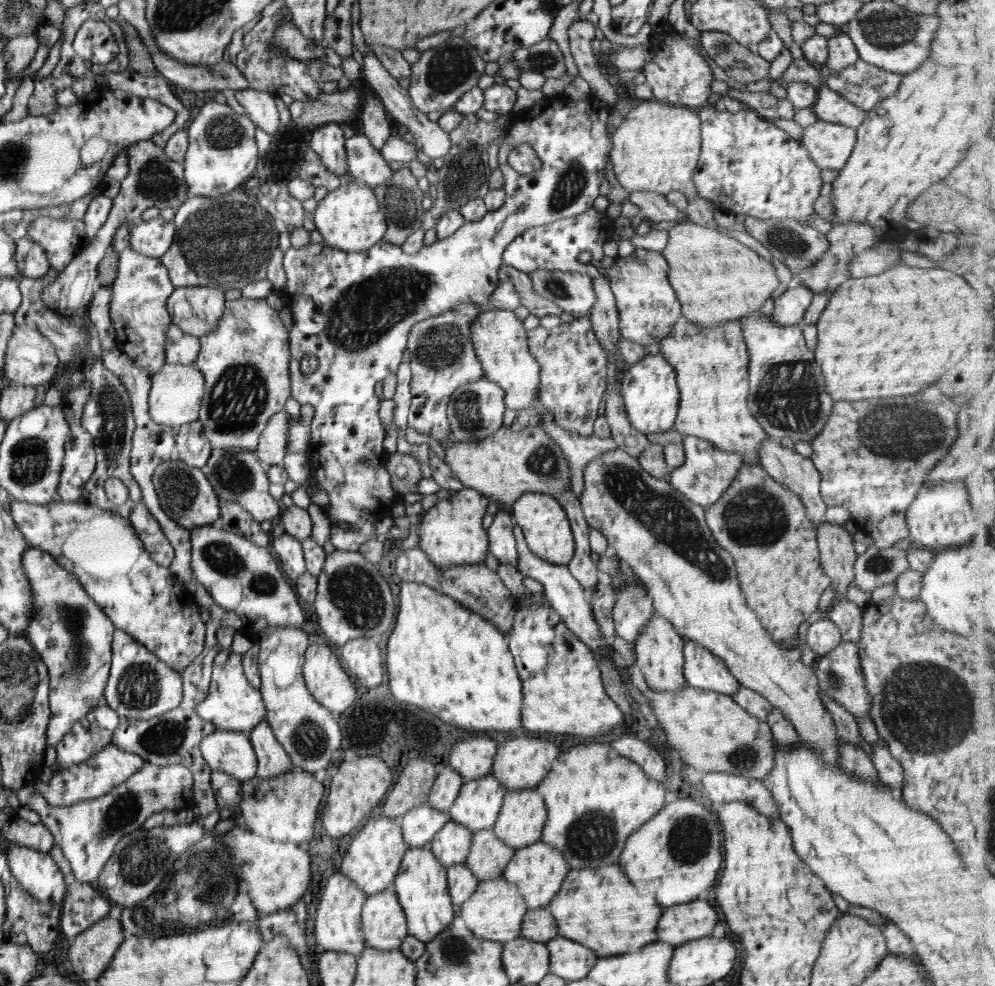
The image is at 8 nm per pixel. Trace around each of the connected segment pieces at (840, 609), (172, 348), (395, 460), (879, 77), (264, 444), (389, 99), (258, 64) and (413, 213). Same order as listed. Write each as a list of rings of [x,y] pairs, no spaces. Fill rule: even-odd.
[[[846,600],[833,602],[827,611],[826,618],[839,628],[844,641],[857,644],[860,638],[862,615],[863,609]]]
[[[170,324],[166,331],[165,362],[172,365],[195,365],[200,347],[198,337],[185,334],[178,326]]]
[[[392,453],[385,462],[387,473],[390,474],[391,485],[397,494],[410,498],[418,498],[415,484],[423,478],[420,472],[419,462],[406,453]]]
[[[859,59],[842,71],[830,71],[825,86],[855,104],[870,111],[880,101],[896,94],[904,76],[880,69]]]
[[[286,410],[273,414],[266,428],[261,432],[255,450],[264,470],[267,471],[270,467],[283,464],[284,457],[287,455],[288,433]]]
[[[373,51],[368,52],[368,54],[362,58],[362,62],[364,63],[364,70],[361,70],[361,73],[364,75],[363,81],[365,81],[365,83],[372,88],[372,91],[376,93],[376,96],[380,98],[389,118],[394,118],[396,122],[407,127],[408,132],[414,135],[414,140],[416,140],[428,158],[432,158],[432,160],[435,158],[444,158],[451,149],[449,133],[442,130],[436,122],[431,122],[424,113],[415,108],[412,104],[412,99],[410,99],[410,94],[408,94],[408,90],[399,86],[399,80],[392,78],[392,76],[386,72],[386,68],[378,62],[378,58],[376,58]]]
[[[278,12],[264,14],[249,25],[240,34],[243,39],[243,50],[235,59],[236,67],[248,81],[250,89],[280,95],[281,92],[292,97],[294,101],[310,101],[318,98],[322,90],[318,89],[316,78],[312,76],[310,68],[294,58],[280,56],[280,51],[268,50],[268,45],[275,40],[275,30],[283,22],[283,16]]]
[[[406,166],[394,171],[386,184],[375,187],[378,206],[385,213],[384,241],[400,247],[421,227],[425,213],[422,208],[424,194],[418,187],[418,181]]]

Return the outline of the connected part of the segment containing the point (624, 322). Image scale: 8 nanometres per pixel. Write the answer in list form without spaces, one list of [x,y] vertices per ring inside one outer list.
[[[644,247],[634,249],[633,253],[626,257],[617,256],[615,263],[606,269],[606,276],[615,296],[622,337],[648,346],[670,335],[682,314],[668,275],[669,266],[664,255]]]

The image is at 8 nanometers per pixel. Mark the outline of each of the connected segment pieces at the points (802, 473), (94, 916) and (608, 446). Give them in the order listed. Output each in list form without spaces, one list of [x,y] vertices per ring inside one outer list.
[[[768,437],[759,450],[760,466],[776,481],[789,488],[795,495],[802,499],[807,510],[807,517],[814,526],[820,526],[825,520],[827,504],[821,497],[820,481],[821,476],[810,457],[802,456],[794,449],[788,449],[779,443],[775,437]]]
[[[56,846],[49,852],[66,876],[67,891],[61,903],[60,930],[72,940],[83,930],[90,928],[109,914],[114,904],[96,887],[95,883],[78,882],[70,863]]]
[[[534,399],[531,404],[540,412],[540,427],[545,433],[561,448],[565,459],[569,462],[571,488],[578,498],[584,488],[583,470],[584,467],[594,458],[608,451],[618,448],[615,441],[611,438],[600,438],[594,436],[580,436],[573,432],[564,430],[553,420],[553,414],[548,410],[541,399]]]

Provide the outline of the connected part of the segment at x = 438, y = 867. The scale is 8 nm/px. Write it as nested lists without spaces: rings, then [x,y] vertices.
[[[428,846],[416,847],[413,849],[408,848],[402,857],[400,866],[400,870],[398,870],[392,884],[392,889],[397,894],[398,902],[400,902],[405,912],[407,918],[407,932],[410,936],[421,940],[424,944],[429,943],[438,933],[441,933],[442,930],[446,930],[446,927],[451,925],[455,917],[456,906],[450,898],[448,890],[448,868],[435,857],[435,854]]]

